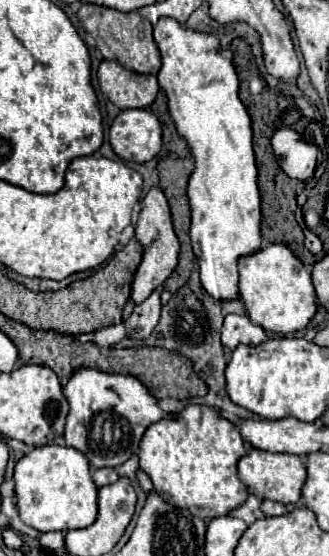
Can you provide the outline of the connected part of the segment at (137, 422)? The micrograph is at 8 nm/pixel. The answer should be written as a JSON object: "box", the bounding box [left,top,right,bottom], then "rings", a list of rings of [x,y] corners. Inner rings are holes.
{"box":[64,369,174,467],"rings":[[[80,369],[70,377],[68,385],[64,387],[64,395],[70,403],[70,413],[66,417],[66,429],[64,429],[64,439],[70,447],[82,451],[88,457],[90,465],[94,465],[94,467],[108,467],[108,465],[114,467],[114,465],[118,465],[118,461],[124,463],[126,459],[130,459],[136,453],[136,449],[140,445],[140,439],[142,439],[148,425],[152,425],[152,423],[156,423],[164,417],[174,417],[172,413],[164,413],[156,405],[156,399],[146,391],[146,387],[142,387],[142,383],[138,383],[138,379],[134,379],[132,375],[110,375],[110,373],[102,373],[102,371],[94,371],[94,369]],[[104,411],[124,417],[128,421],[128,427],[130,427],[128,429],[130,437],[128,437],[128,441],[124,441],[124,447],[122,447],[122,459],[114,457],[114,459],[110,459],[110,463],[108,463],[106,457],[94,455],[92,449],[88,447],[88,435],[90,435],[90,429],[92,429],[92,419],[94,419],[94,415],[104,413]]]}

